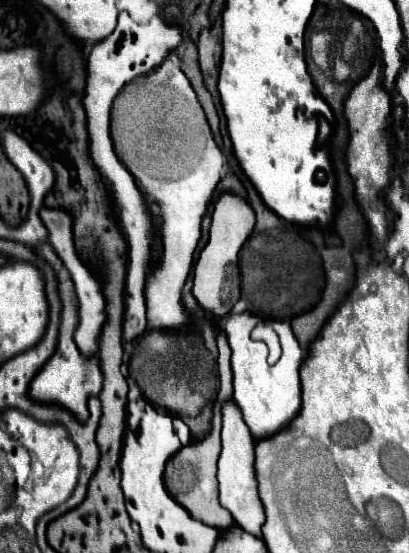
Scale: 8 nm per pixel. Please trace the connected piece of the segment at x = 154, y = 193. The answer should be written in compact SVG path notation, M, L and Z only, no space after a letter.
M166 58L156 70L140 76L136 82L142 86L124 86L114 100L110 136L116 156L154 206L162 242L162 254L150 264L146 278L148 320L158 320L154 322L158 328L182 326L186 314L182 314L180 290L192 268L202 216L220 180L224 154L212 136L190 80L176 60Z

